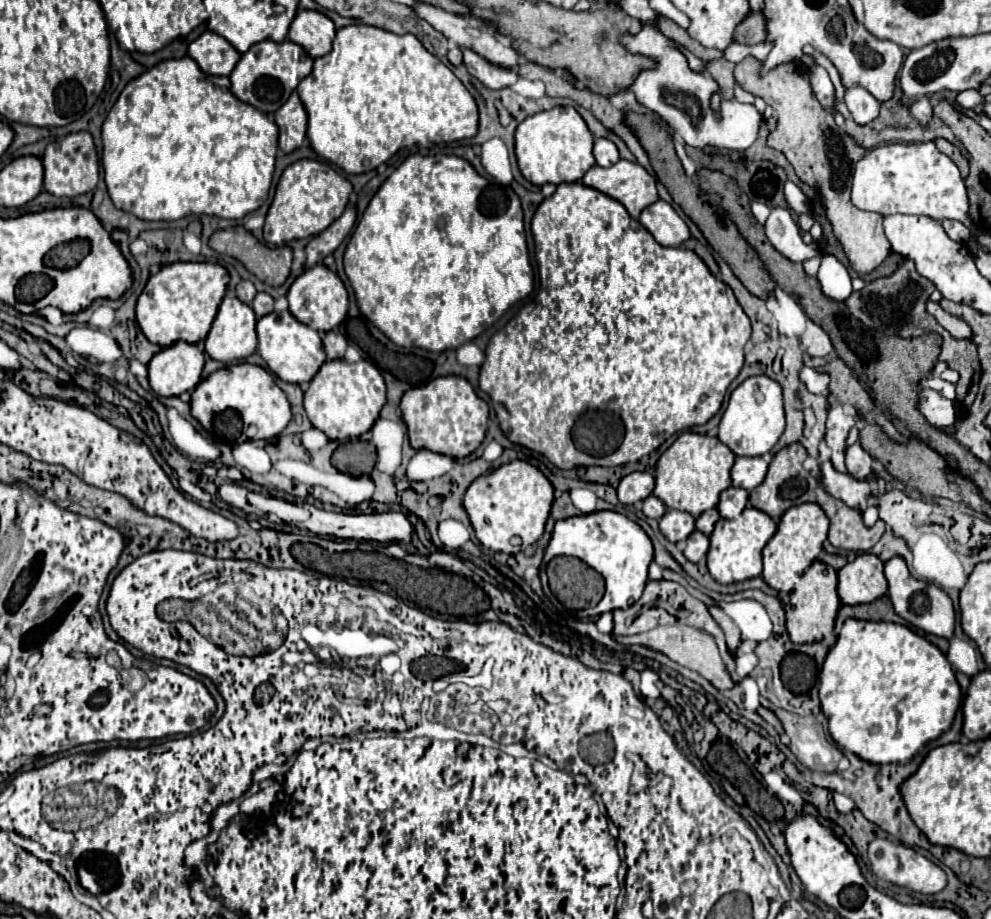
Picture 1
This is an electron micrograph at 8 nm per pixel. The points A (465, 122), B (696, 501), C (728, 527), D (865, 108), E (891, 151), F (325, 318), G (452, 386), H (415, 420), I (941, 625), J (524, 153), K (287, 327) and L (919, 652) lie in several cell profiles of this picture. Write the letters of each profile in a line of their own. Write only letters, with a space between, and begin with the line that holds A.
A
B
C
D
E
F
G H
I
J
K
L

